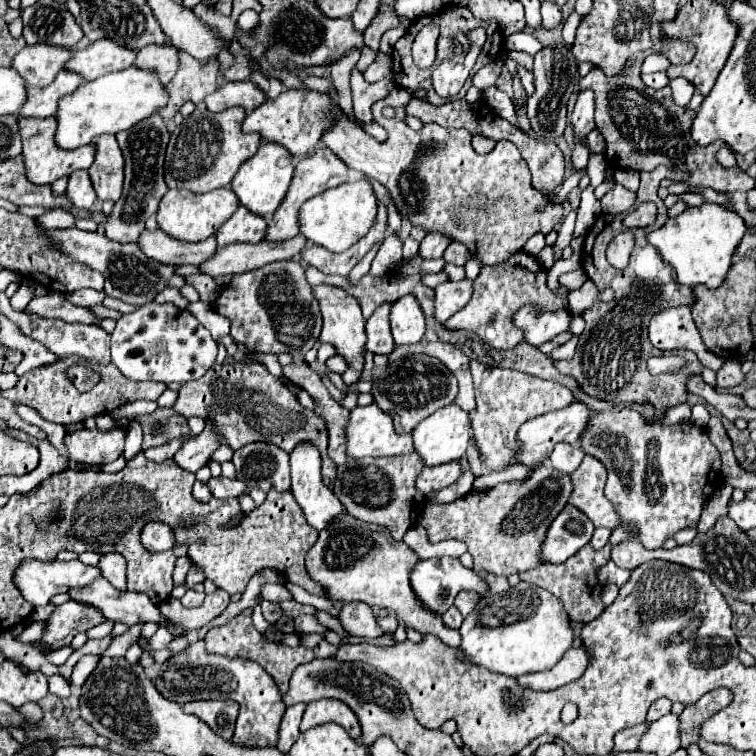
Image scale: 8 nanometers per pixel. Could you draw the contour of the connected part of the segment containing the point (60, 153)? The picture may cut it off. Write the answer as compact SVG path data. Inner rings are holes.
M18 117L18 121L20 121L22 143L24 143L22 155L24 155L24 165L26 165L26 177L34 185L50 185L60 177L70 177L74 171L88 169L92 165L92 161L94 161L94 145L72 149L72 151L56 149L56 143L54 143L56 119L54 117L46 117L46 119L32 119L32 117L22 119L22 117Z

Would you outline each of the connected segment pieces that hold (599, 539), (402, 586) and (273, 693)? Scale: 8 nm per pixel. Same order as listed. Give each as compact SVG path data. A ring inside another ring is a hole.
M598 527L596 531L594 531L594 537L592 537L592 545L594 545L594 549L600 549L600 547L604 547L606 543L608 543L608 537L610 537L610 529L606 529L606 527Z
M344 513L340 521L332 521L328 529L320 531L316 545L306 553L306 571L310 573L312 581L322 585L330 601L362 601L370 607L388 609L396 613L398 623L404 627L412 627L422 635L432 633L448 647L456 649L460 645L460 633L444 627L442 617L428 613L428 609L420 609L420 601L416 601L412 593L408 573L416 561L416 553L412 553L402 541L392 541L388 529L366 525Z
M200 639L196 643L190 643L184 651L174 653L162 665L162 673L154 679L154 687L158 689L158 693L162 693L162 697L166 697L168 701L176 701L178 705L198 701L202 697L244 697L240 701L234 741L256 747L274 747L278 741L278 725L282 721L286 705L282 703L282 695L274 679L254 661L210 655L204 641Z

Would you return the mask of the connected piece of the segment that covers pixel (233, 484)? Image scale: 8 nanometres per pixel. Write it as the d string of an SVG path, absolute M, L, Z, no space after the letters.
M212 477L210 483L208 483L208 487L210 487L210 491L212 491L212 495L214 495L216 499L230 499L230 497L238 499L240 495L248 493L246 483L240 481L240 479L226 479L226 477L214 479L214 477Z

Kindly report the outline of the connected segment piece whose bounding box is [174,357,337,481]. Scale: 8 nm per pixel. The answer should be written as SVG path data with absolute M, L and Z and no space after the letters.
M232 357L224 363L214 363L204 377L180 387L174 407L180 407L184 417L202 417L212 421L216 433L222 435L232 449L266 441L292 451L298 443L308 441L320 451L322 478L336 479L337 466L327 453L328 433L324 429L324 421L320 421L320 417L316 417L310 409L304 409L288 387L256 359Z

